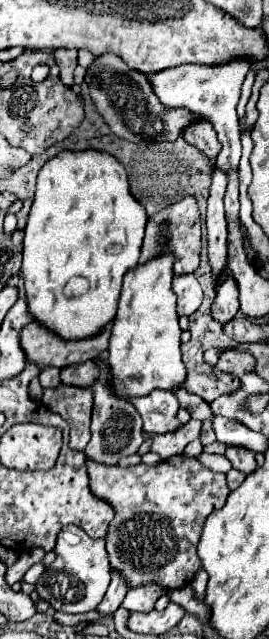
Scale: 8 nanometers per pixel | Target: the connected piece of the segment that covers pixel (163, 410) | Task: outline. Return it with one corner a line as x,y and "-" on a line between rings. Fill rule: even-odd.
153,390
147,396
131,398
131,404
141,414
143,424
145,424
145,432
163,434
163,432
147,430
147,426
173,426
171,430
177,430
181,426
177,422
177,418
175,418
175,414
179,410
177,398
171,392
167,392
167,390

